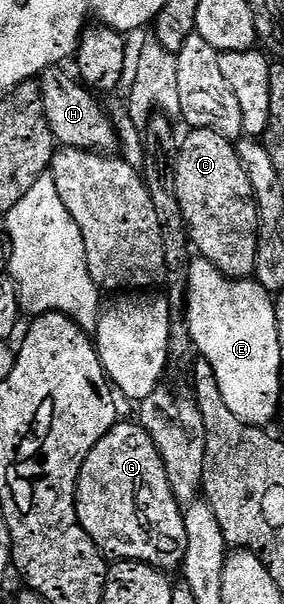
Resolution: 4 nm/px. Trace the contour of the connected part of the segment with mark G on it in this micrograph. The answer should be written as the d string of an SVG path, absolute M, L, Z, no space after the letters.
M117 422L90 449L86 461L80 466L80 476L76 482L76 516L85 533L105 556L113 555L116 561L148 563L159 567L165 573L179 568L186 553L186 525L182 504L174 497L170 481L166 477L166 465L154 445L154 441L144 432L139 422Z

